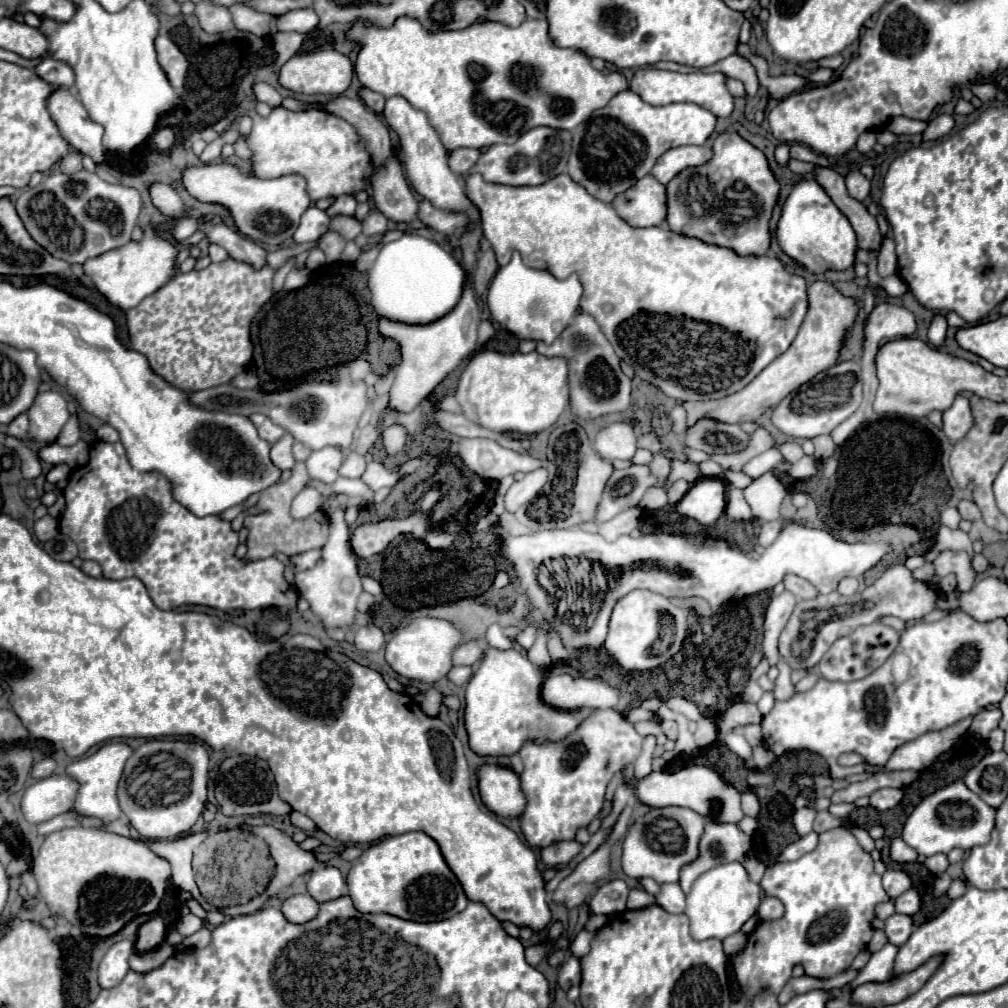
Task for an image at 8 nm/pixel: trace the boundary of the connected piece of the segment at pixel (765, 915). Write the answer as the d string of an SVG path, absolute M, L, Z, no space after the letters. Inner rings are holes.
M767 896L761 900L761 906L755 914L759 920L777 920L779 916L783 916L783 902L779 898Z

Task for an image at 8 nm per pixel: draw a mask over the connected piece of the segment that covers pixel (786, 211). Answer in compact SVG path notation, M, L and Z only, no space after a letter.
M799 180L791 188L791 194L783 204L781 218L777 222L775 238L789 258L797 260L813 274L823 274L827 270L845 270L855 262L857 236L849 220L833 204L833 200L817 180Z

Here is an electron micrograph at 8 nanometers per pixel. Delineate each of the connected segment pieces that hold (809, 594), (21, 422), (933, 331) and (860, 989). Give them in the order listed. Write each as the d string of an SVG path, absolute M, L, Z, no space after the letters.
M787 576L785 578L785 588L801 600L811 600L811 598L817 596L817 590L807 580L803 580L799 576Z
M19 414L15 416L9 424L7 424L7 432L19 440L25 440L25 434L27 434L27 428L29 428L29 422L27 422L27 414Z
M937 314L929 326L929 344L935 348L943 348L945 334L947 334L947 320L941 314Z
M931 958L927 964L923 964L915 972L909 972L907 976L897 976L883 984L869 982L869 984L857 986L853 992L853 1000L863 1006L897 1004L899 1000L907 998L911 992L917 992L927 982L927 978L939 968L939 964L941 964L941 958Z

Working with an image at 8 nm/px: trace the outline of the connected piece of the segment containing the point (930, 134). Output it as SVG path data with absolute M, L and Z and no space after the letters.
M947 114L935 116L935 118L929 120L927 130L923 132L923 140L937 140L937 138L943 138L943 136L947 136L947 134L953 130L953 126L955 126L953 116L947 116Z

